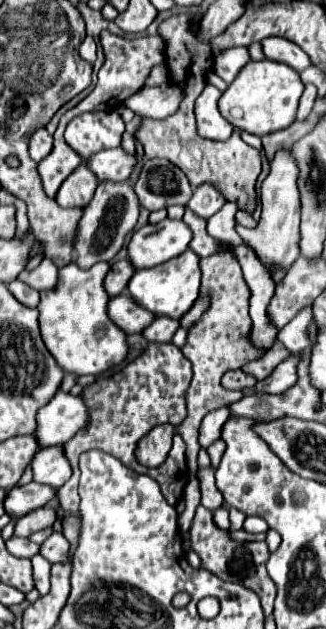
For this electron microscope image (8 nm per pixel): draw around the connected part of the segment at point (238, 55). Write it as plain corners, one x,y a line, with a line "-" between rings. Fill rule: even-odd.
234,47
234,49
224,49
218,51
214,57
214,69
218,71
218,75
226,81
232,83
234,77
240,73
240,69
250,61
248,49
242,47

